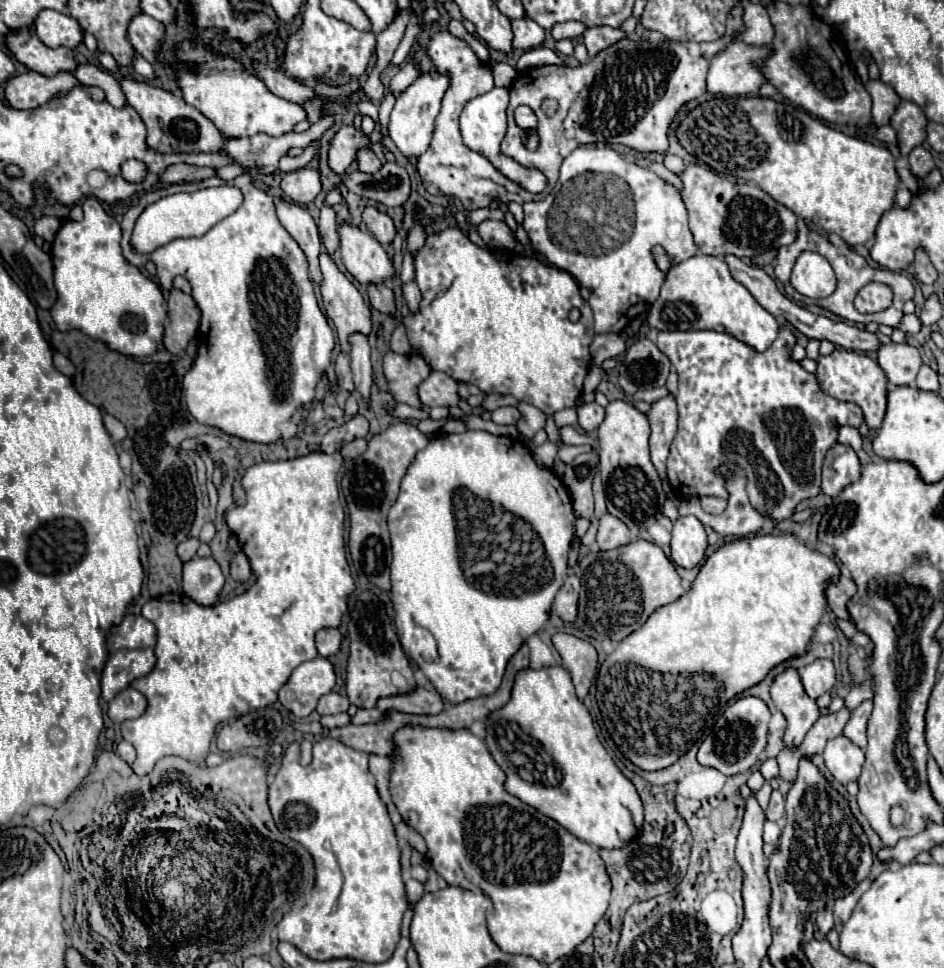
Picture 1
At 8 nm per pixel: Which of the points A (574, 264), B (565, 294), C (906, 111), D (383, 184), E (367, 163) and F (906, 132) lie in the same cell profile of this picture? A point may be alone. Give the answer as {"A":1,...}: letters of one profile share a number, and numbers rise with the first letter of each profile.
{"A":1,"B":2,"C":3,"D":4,"E":5,"F":3}

